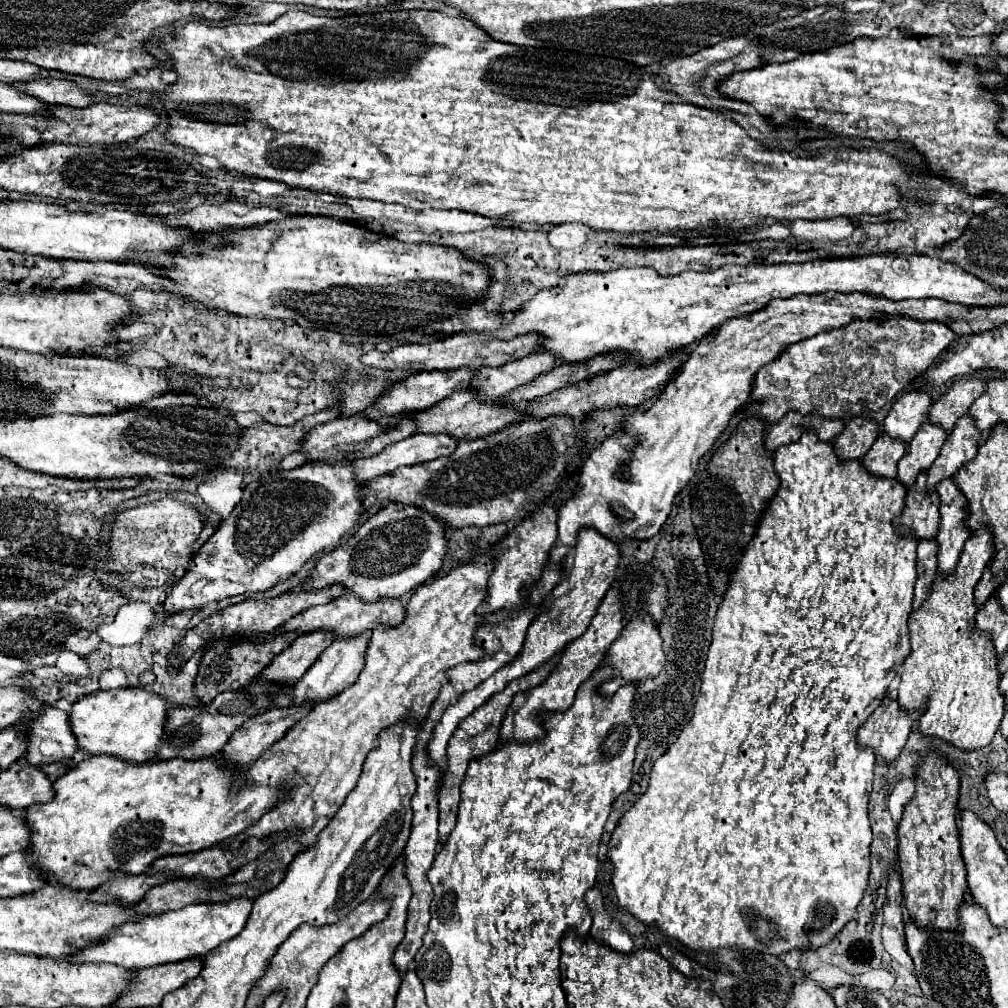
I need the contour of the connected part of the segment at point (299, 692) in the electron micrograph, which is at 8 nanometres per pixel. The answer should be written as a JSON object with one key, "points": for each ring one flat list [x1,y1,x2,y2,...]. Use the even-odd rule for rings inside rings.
{"points":[[364,632,354,638,346,638,346,640,334,640,318,656,318,660,308,668,308,672,296,682,296,686,292,690,292,704,300,706,304,702,308,702,308,704,326,702,326,700,338,696,342,690,350,688,356,682,356,678,364,666,364,654,368,648,368,640,370,640,370,632]]}

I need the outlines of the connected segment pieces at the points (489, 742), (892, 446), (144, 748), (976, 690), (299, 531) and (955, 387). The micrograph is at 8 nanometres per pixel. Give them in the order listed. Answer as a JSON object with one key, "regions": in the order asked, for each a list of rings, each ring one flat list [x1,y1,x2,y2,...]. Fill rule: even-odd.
{"regions":[[[556,652,548,662,544,662,544,666,538,666,536,670,524,674,522,678,516,678,512,680,502,692,498,694,492,694,492,698,488,698,476,712,472,712,468,718,464,718,460,722,460,726,456,728,456,732,452,734,452,738,448,740,448,750,446,750,446,756,448,756,448,770,442,778,442,788,440,788,440,844,444,844,450,836,450,832,454,830,456,826,456,812,458,812,458,804,460,804,460,784,464,780,464,774,466,774,466,766,472,758,478,758,478,756,484,756,488,754,490,750,494,750,498,746,498,740,500,740,500,724,502,724,502,718,506,714,506,708,510,706,512,698,516,692,522,692,522,690,530,690,534,686,540,686,548,674,556,668,556,664,560,662,562,658,562,652]],[[880,434,868,454,862,458,864,468,874,476,896,478,896,464,904,456,906,444,890,438,888,434]],[[118,688,108,692,94,692,88,696,78,698,70,708,70,728,76,736,78,748,88,756,108,754,116,756,124,762,150,762,154,758,154,750,160,746,160,738,164,734,164,722,166,722,166,702,158,694,146,692,144,688]],[[978,528,966,540,956,570,950,576,934,576,928,598,908,616,912,652,904,660,898,702,906,710,920,710,920,732,952,742,962,750,984,748,996,734,1004,712,998,692,996,652,984,634,976,634,974,586,992,558,992,532]],[[338,462,336,466,328,464,304,464,294,470,276,470,266,478,250,482,244,488,240,504,234,506,228,518,224,518,218,530,208,538,192,560,190,570,174,584,170,594,164,600,166,614,180,614,186,610,198,612,206,608,208,602,220,602,248,592,266,592,282,580,288,580,296,574,306,560,322,554,322,550,336,548,340,538,356,524,364,506,360,504,360,482,354,480,352,462]],[[960,378,956,380,932,406,930,420,940,424,946,432,950,432,960,416,964,416,970,404,986,390,986,382,980,378]]]}

